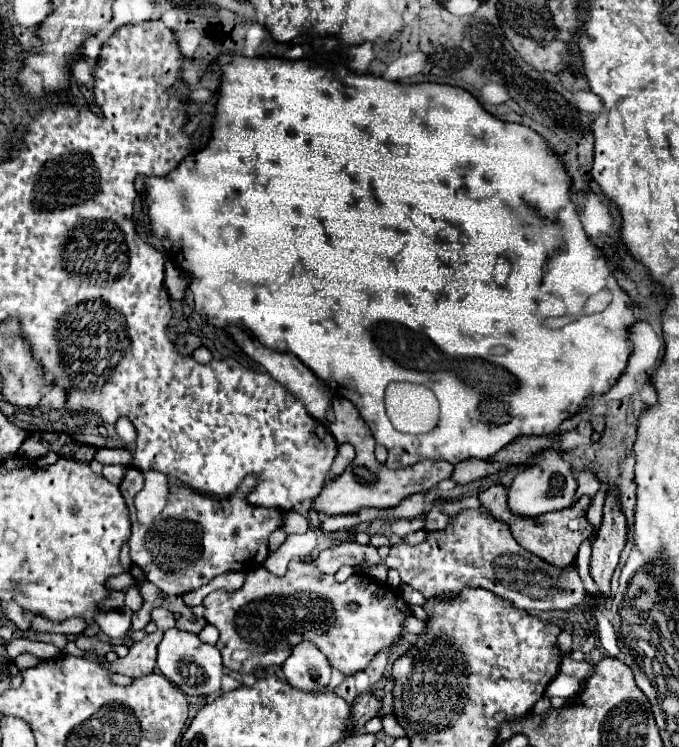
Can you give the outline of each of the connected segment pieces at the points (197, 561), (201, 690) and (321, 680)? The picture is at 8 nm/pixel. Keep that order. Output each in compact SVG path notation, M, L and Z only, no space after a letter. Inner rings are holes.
M128 469L120 483L120 493L126 499L132 519L132 535L128 539L128 553L150 583L166 595L184 595L194 591L216 575L228 571L252 571L268 557L268 535L282 527L284 511L272 507L252 507L246 495L256 487L254 475L242 481L238 493L222 499L204 497L190 487L172 491L164 511L154 519L154 525L140 525L134 511L134 495L144 487L144 477L138 469Z
M176 627L164 633L162 643L158 645L158 669L168 677L182 693L190 697L208 697L220 693L220 681L224 675L224 665L220 651L214 645L204 645L198 635L188 631L178 631Z
M300 643L282 671L288 685L306 693L324 691L330 683L330 663L316 647L312 647L312 643Z

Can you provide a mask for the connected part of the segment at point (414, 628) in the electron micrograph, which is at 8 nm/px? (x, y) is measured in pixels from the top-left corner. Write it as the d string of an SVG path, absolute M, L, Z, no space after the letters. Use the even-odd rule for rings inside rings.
M409 616L404 622L403 636L406 636L410 640L409 644L416 644L418 636L425 631L425 628L425 621L419 620L414 616Z

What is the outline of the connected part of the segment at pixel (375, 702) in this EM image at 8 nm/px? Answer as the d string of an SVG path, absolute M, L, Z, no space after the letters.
M372 693L358 695L352 705L352 719L356 719L356 731L360 731L366 725L366 721L376 717L380 707L382 707L382 701L376 695Z

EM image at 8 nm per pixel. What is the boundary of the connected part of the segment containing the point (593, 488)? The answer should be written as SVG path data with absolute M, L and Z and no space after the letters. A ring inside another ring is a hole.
M589 470L582 471L577 481L578 481L578 488L572 505L574 505L580 499L580 497L584 495L592 498L599 489L598 480L595 479L593 473Z

